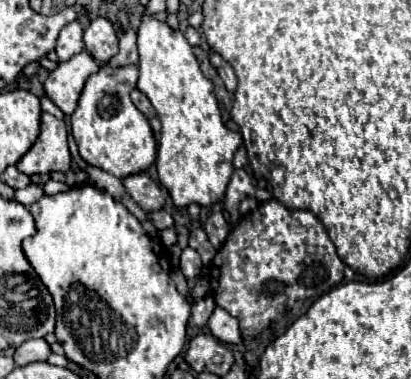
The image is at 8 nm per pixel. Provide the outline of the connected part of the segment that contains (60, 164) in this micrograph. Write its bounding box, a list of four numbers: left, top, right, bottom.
[17,113,71,175]

